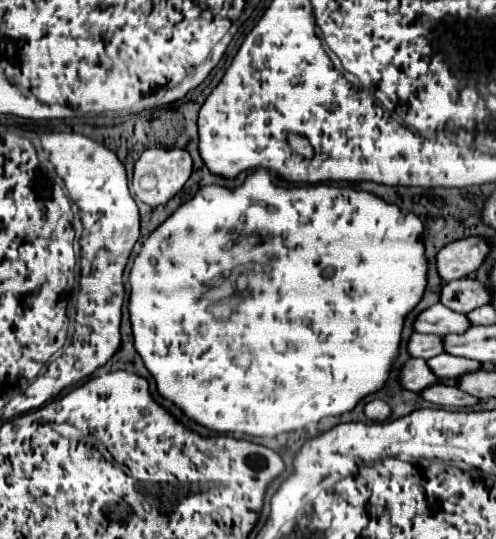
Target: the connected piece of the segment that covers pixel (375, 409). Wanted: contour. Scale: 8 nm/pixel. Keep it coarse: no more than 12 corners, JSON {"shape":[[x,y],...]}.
{"shape":[[375,399],[365,405],[365,415],[371,421],[385,421],[391,407]]}

